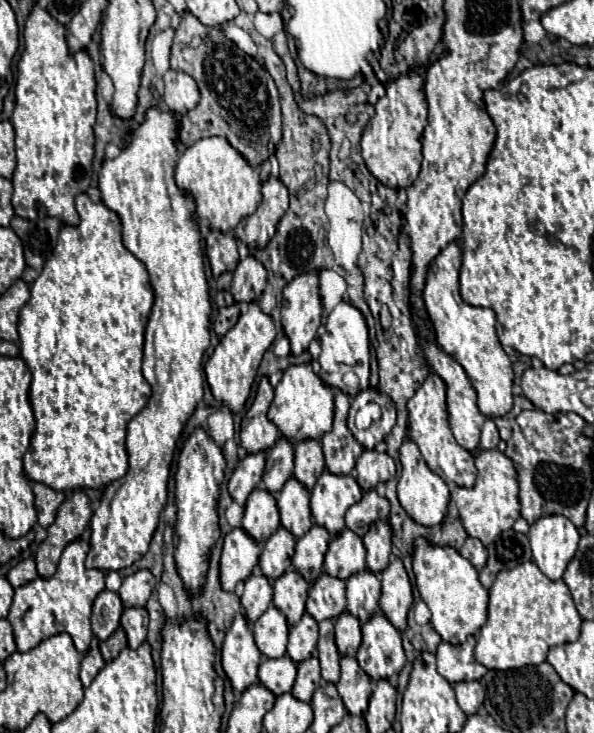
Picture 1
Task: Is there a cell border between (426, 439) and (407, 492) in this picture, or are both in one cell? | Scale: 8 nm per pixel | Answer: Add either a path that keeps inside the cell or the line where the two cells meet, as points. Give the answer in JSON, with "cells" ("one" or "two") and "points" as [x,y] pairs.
{"cells":"two","points":[[407,435],[418,445],[430,470],[441,476],[450,485]]}

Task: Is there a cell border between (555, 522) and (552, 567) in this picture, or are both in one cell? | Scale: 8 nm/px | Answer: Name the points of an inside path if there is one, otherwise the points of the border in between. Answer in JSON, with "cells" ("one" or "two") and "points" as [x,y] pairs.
{"cells":"one","points":[[554,545]]}

